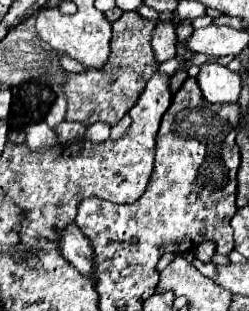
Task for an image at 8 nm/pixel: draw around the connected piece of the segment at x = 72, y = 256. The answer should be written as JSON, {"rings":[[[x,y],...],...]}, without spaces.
{"rings":[[[76,224],[66,226],[66,230],[60,236],[60,254],[84,276],[92,278],[92,246],[80,234],[80,228]]]}

